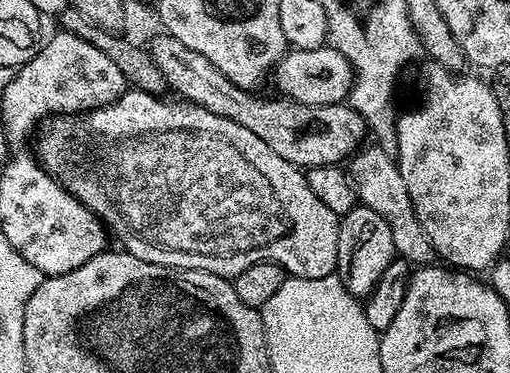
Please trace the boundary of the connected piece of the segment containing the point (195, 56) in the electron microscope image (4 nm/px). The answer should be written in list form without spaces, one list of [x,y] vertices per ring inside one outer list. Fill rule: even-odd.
[[[165,31],[150,41],[148,50],[156,67],[160,67],[167,86],[171,90],[175,89],[178,92],[175,94],[181,100],[191,101],[194,105],[212,111],[215,119],[232,119],[232,123],[248,127],[248,131],[252,131],[252,135],[257,135],[259,139],[264,139],[264,143],[268,143],[268,147],[272,147],[280,159],[288,159],[288,163],[303,170],[315,169],[321,165],[341,166],[367,140],[366,121],[349,104],[309,105],[296,103],[281,95],[254,97],[258,95],[232,83],[232,79],[212,67],[212,63],[208,63],[200,51],[184,47],[180,39],[171,37]]]

